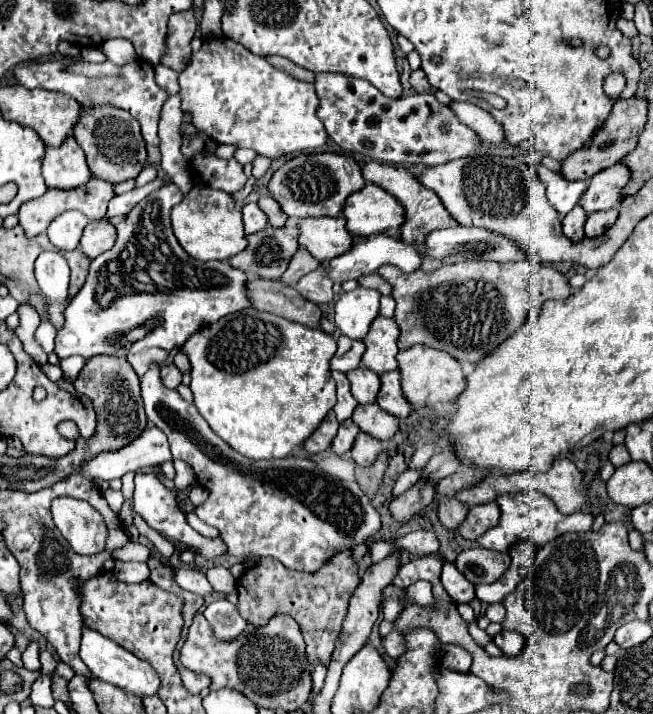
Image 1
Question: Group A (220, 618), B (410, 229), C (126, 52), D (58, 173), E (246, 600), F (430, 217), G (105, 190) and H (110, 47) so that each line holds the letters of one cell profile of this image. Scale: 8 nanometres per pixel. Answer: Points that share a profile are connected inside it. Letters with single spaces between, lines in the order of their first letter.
A
B F
C H
D
E
G

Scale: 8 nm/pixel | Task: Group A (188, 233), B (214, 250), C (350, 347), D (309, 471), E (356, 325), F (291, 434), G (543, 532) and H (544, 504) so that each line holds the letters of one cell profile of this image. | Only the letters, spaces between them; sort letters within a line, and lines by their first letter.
A B
C
D
E
F
G H

